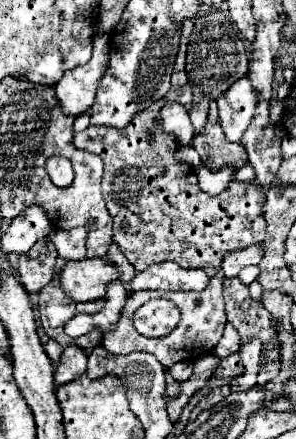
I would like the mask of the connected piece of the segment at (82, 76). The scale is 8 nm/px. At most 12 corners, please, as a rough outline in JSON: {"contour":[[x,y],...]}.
{"contour":[[97,37],[93,57],[55,85],[67,115],[83,115],[95,101],[109,65],[109,37]]}

